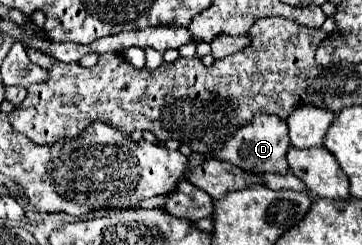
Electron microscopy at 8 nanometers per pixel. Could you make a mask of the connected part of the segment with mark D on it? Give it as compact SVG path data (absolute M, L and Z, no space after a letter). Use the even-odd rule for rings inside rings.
M257 113L251 123L241 125L241 129L237 129L233 135L229 135L229 139L223 143L223 147L207 157L215 157L227 163L237 165L239 169L247 171L247 173L279 173L285 175L289 171L287 167L287 149L291 147L289 135L287 135L287 123L277 117L277 115L267 115L267 113Z

